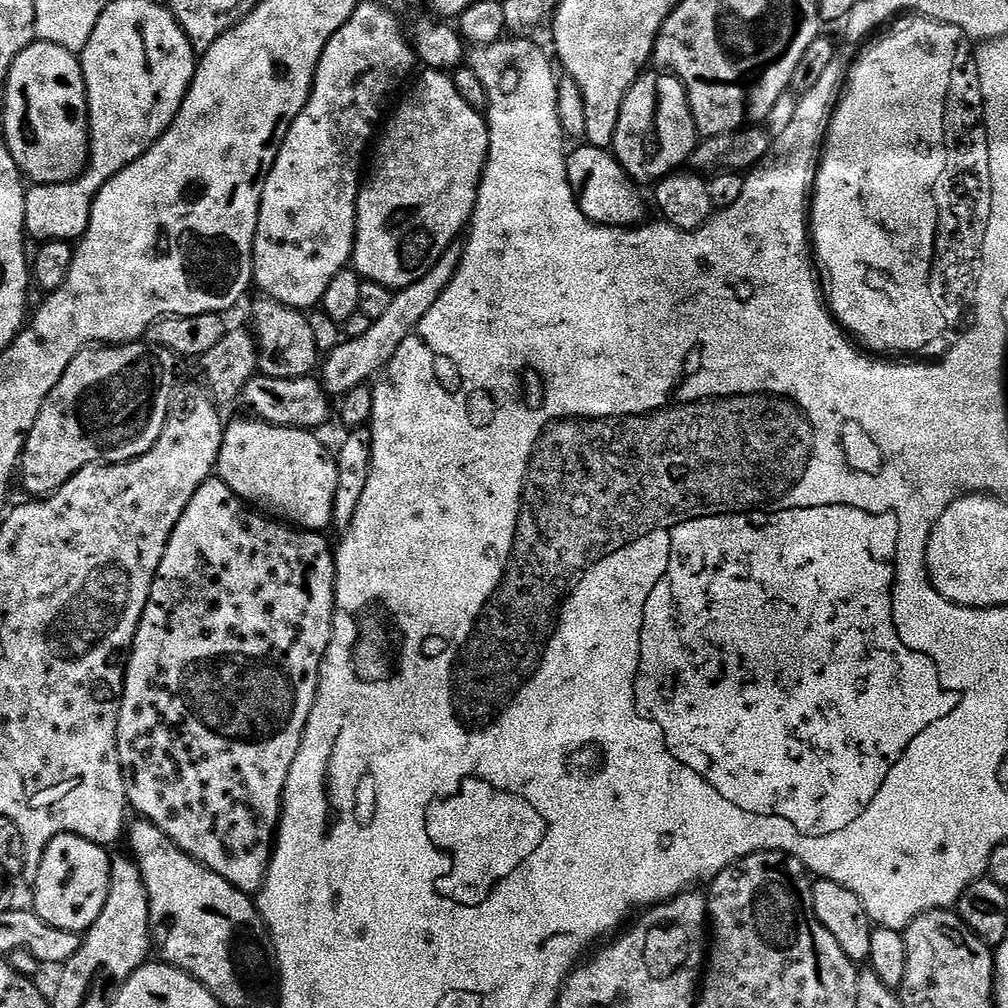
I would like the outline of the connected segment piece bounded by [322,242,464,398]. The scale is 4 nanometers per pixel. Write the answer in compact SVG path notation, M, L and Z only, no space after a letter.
M457 242L449 246L442 254L442 258L438 258L438 262L434 262L434 266L430 266L430 270L426 270L426 274L422 274L422 278L418 278L418 282L399 289L393 295L386 314L374 320L370 330L366 330L366 334L361 334L359 338L353 340L341 339L340 345L323 357L322 383L329 397L345 396L350 390L354 390L354 386L367 384L383 373L390 358L394 358L398 346L402 346L402 342L406 342L408 335L416 331L418 322L422 322L422 318L426 318L428 311L434 307L434 302L438 302L438 298L442 298L442 290L446 290L446 286L450 286L463 253L463 243Z

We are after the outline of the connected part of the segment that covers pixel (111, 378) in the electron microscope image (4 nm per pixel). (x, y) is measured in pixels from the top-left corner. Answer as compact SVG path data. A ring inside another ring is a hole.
M133 342L115 346L89 346L83 352L77 354L70 362L70 366L66 366L58 386L54 386L54 390L50 390L50 398L46 398L42 410L38 410L38 422L34 422L34 426L28 431L28 437L24 443L24 455L21 456L18 465L18 480L19 483L20 480L24 483L25 490L29 492L27 495L32 498L51 496L66 481L74 478L74 474L78 474L78 470L101 464L125 464L127 460L137 460L139 456L149 452L154 446L154 442L158 442L158 438L168 421L168 413L174 407L172 399L175 398L176 387L180 384L179 363L181 364L181 361L175 352L170 351L169 348L159 348L158 345L151 342Z

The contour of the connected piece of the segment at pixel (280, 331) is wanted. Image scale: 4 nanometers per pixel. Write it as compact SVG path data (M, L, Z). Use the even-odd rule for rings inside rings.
M259 299L252 304L252 324L250 323L256 347L260 349L259 371L270 378L291 380L313 375L322 353L314 342L314 330L310 330L308 316L301 309L291 308L277 300Z

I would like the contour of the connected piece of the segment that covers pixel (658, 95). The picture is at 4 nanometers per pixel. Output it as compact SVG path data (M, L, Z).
M660 70L652 71L645 71L639 76L630 86L628 93L624 95L618 126L610 145L611 151L621 166L628 171L629 176L640 182L643 180L659 182L665 176L672 175L683 165L680 164L683 160L685 162L692 156L698 145L696 123L688 105L688 89L684 87L683 82L678 77L665 74Z

